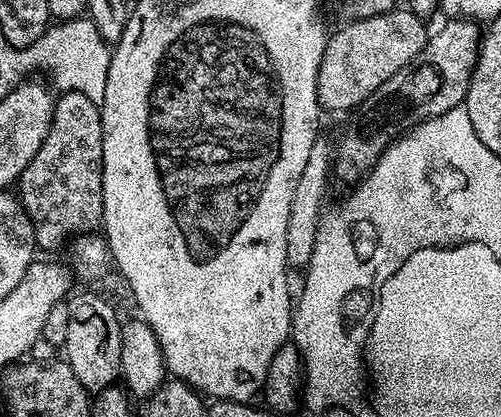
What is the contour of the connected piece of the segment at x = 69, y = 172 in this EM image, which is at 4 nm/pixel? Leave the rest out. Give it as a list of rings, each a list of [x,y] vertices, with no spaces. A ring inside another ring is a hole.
[[[70,90],[62,97],[61,95],[55,101],[53,118],[49,126],[49,132],[45,134],[45,140],[41,142],[41,150],[33,158],[33,162],[19,175],[17,181],[17,195],[23,204],[24,210],[29,214],[35,230],[35,243],[40,249],[59,248],[66,242],[70,236],[74,238],[82,237],[84,234],[91,234],[102,225],[103,222],[103,113],[100,105],[93,103],[85,94],[78,90]]]

